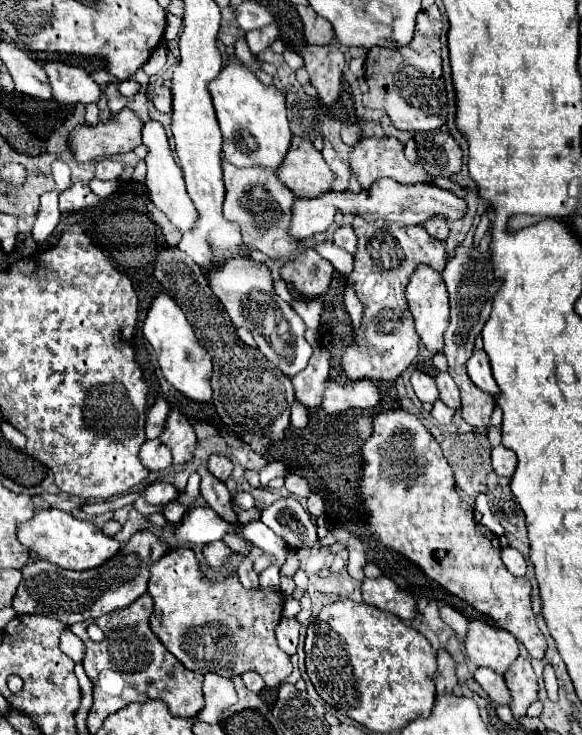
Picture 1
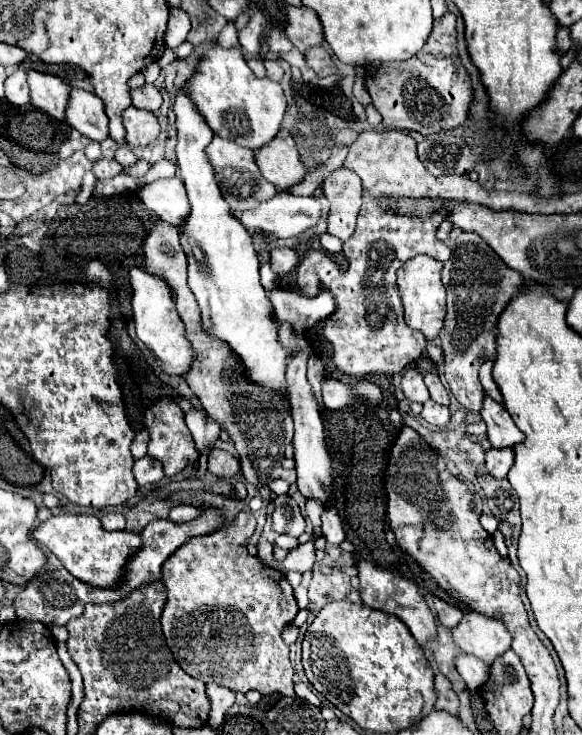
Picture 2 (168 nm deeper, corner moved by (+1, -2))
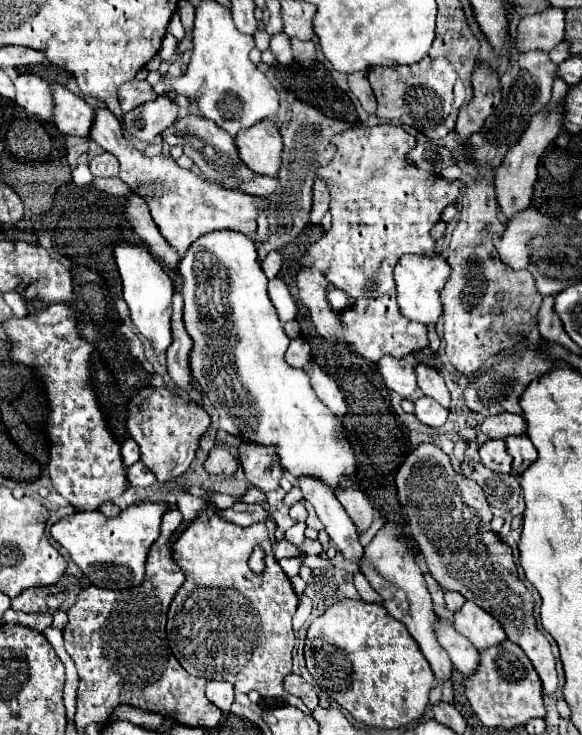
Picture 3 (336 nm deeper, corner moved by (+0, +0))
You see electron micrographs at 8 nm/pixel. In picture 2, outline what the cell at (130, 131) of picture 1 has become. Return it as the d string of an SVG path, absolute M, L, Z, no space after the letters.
M133 105L123 111L123 125L125 125L125 143L129 149L147 147L159 135L157 117L151 111L143 111Z

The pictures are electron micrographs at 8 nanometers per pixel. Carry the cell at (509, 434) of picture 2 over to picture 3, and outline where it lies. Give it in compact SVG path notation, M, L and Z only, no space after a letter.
M512 435L506 439L506 449L512 455L512 475L518 477L538 457L532 441L526 435Z

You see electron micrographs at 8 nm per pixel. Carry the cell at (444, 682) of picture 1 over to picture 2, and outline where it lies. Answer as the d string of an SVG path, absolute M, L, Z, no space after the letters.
M443 673L435 675L435 695L437 695L435 709L443 709L443 711L449 711L451 715L457 715L459 699L457 699L455 691L451 689L449 679L443 677Z

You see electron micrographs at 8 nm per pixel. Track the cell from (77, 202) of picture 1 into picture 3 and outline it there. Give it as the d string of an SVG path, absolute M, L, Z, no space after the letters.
M80 157L80 159L78 159L78 165L76 165L76 169L72 171L72 177L74 177L74 183L76 183L78 187L86 187L86 185L92 183L94 175L92 175L90 169L88 169L88 159L86 159L86 157Z

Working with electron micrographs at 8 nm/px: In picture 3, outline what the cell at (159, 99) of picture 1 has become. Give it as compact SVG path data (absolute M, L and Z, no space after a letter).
M132 79L132 81L124 83L124 85L120 85L120 89L118 89L118 99L120 99L122 111L128 113L128 111L136 109L138 105L156 99L156 93L154 93L154 89L152 89L146 81Z

